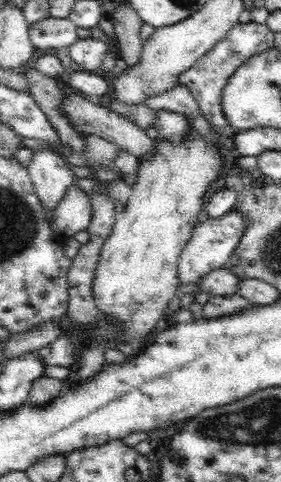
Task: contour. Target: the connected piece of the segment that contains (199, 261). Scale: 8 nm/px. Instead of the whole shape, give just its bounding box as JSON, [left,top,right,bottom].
[177,210,243,286]

